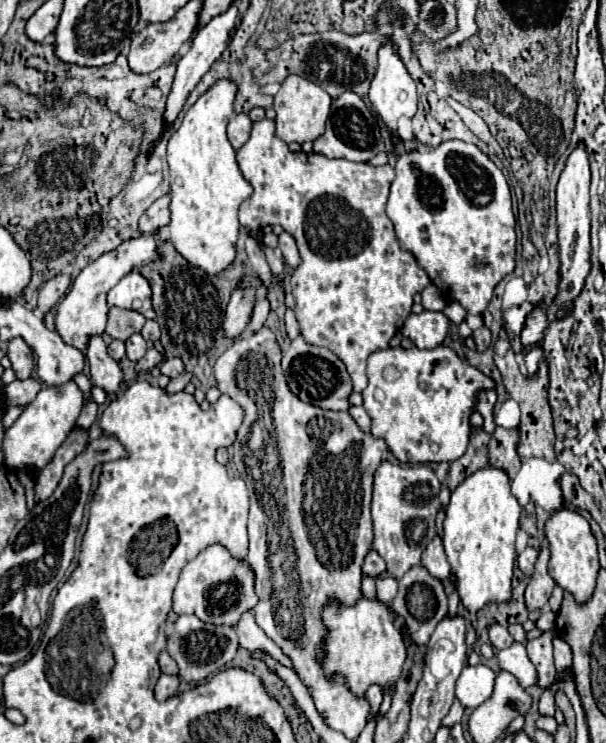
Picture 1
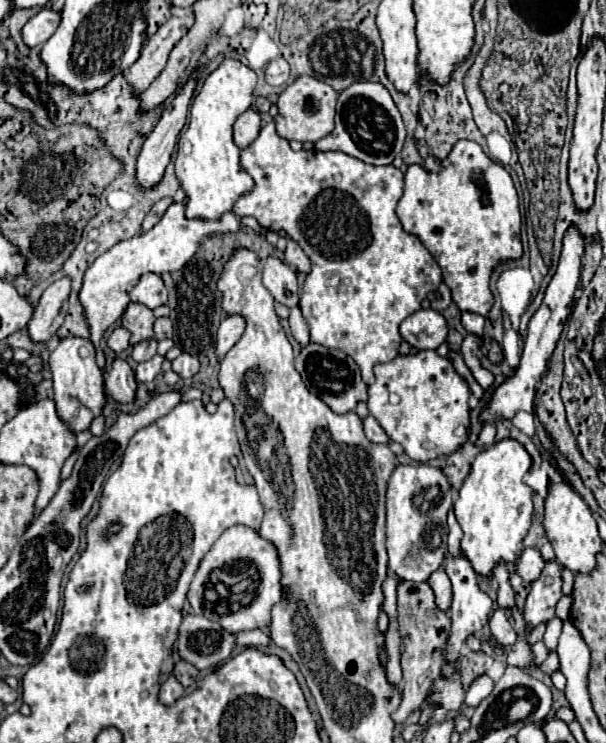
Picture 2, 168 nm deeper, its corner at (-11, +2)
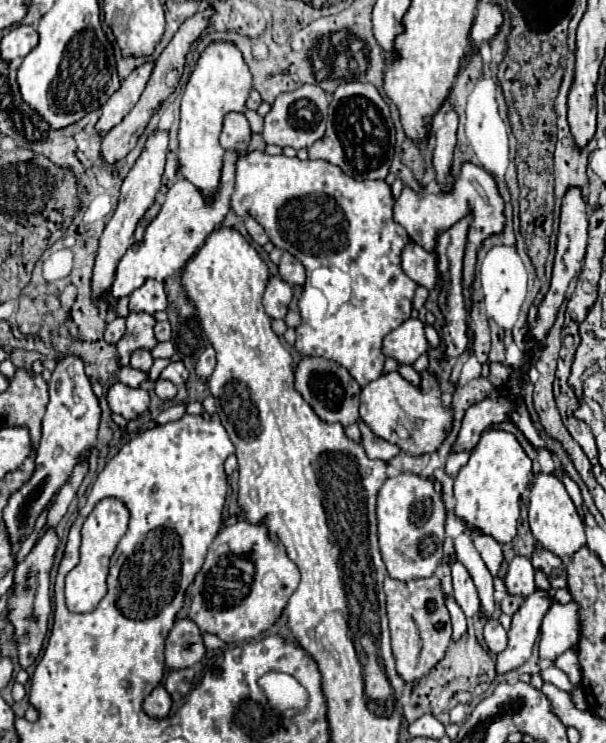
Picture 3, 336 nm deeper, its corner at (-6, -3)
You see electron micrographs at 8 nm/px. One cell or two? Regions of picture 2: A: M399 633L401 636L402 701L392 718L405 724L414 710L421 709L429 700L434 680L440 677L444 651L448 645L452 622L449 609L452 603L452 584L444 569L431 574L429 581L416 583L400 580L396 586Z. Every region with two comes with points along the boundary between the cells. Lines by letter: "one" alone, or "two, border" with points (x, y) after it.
A: two, border (428, 581), (427, 583), (434, 593), (434, 601), (441, 609), (448, 612)

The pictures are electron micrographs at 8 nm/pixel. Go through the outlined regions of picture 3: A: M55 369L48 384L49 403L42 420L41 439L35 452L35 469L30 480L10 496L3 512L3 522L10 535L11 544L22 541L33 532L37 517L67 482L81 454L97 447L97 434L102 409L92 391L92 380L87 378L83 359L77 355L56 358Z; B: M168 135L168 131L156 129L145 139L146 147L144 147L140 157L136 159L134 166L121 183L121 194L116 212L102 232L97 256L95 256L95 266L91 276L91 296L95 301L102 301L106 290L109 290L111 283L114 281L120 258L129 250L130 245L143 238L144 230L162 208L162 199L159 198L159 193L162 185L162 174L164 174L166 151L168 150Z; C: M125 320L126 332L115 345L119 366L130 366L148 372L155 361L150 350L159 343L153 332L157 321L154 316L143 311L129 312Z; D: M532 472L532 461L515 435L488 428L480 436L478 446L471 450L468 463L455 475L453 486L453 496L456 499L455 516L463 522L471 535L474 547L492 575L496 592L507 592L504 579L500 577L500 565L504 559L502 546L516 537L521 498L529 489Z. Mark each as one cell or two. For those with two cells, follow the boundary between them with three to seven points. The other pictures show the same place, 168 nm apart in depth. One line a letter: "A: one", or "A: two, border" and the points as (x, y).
A: one
B: two, border (158, 197), (134, 227), (133, 237), (136, 240)
C: two, border (149, 350), (137, 348), (129, 357), (129, 365)
D: two, border (468, 531), (470, 529), (477, 529), (482, 534), (488, 534), (502, 545)

